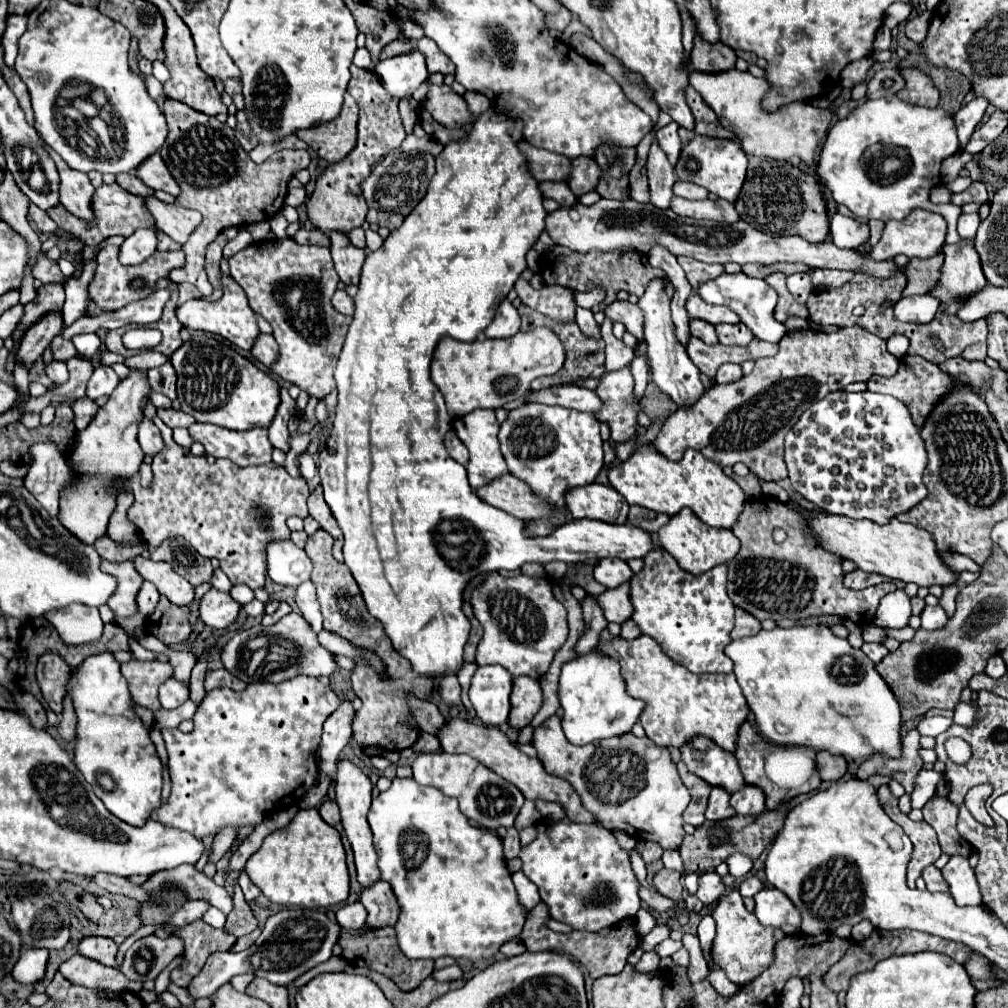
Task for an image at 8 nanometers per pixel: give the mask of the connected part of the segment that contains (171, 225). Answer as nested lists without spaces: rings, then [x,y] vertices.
[[[155,194],[145,196],[145,206],[149,212],[153,212],[155,228],[165,232],[179,244],[183,244],[189,238],[189,234],[197,228],[197,224],[201,222],[201,214],[197,210],[183,208],[175,202],[173,204],[161,202],[155,198]]]

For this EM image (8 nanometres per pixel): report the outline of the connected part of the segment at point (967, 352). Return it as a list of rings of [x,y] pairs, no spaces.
[[[985,342],[973,344],[973,346],[965,348],[961,356],[967,358],[967,360],[985,360],[985,356],[987,356],[987,344],[985,344]]]

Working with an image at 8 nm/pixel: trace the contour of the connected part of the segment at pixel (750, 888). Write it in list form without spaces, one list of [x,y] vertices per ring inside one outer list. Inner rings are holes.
[[[751,876],[751,878],[747,878],[747,880],[743,880],[741,882],[741,886],[739,886],[739,892],[743,894],[743,896],[755,896],[761,888],[765,888],[765,884],[759,880],[759,878],[755,878],[755,876]]]

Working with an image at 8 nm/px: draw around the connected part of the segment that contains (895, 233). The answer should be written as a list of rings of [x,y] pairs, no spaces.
[[[917,208],[901,222],[889,220],[885,224],[881,240],[869,252],[865,252],[865,256],[873,258],[873,260],[889,260],[889,258],[893,258],[897,254],[905,254],[909,258],[913,258],[913,256],[915,258],[931,258],[945,244],[945,234],[947,234],[947,222],[945,222],[945,218],[941,214]]]

